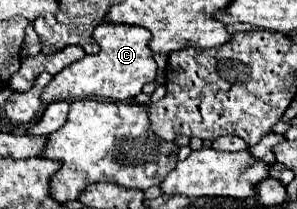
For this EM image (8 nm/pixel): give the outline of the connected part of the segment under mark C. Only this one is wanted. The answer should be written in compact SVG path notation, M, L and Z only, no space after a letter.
M103 21L93 31L93 39L99 43L101 51L97 55L87 55L81 61L65 67L57 73L51 83L43 89L43 103L55 101L71 101L71 99L111 99L111 101L129 101L143 91L147 83L157 81L157 63L153 59L153 51L149 47L151 33L137 25L121 25Z

